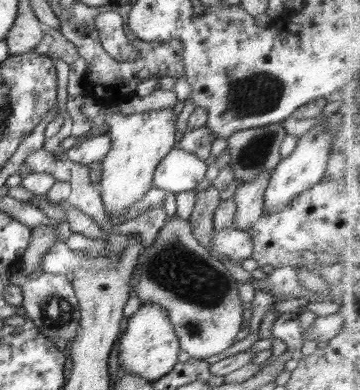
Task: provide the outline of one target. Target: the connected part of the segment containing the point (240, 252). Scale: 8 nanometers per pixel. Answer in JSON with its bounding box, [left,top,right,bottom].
[211,228,252,263]

